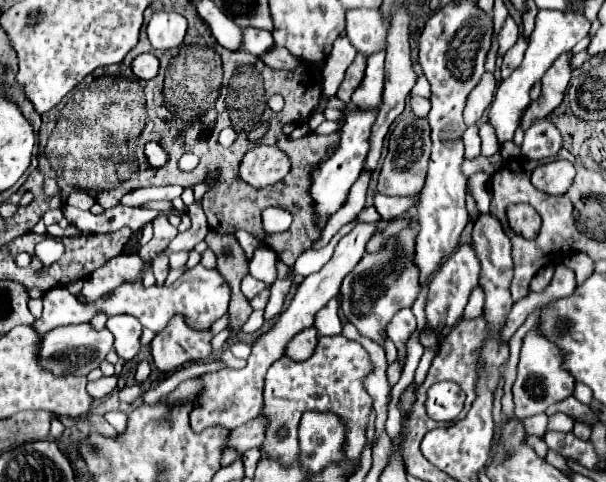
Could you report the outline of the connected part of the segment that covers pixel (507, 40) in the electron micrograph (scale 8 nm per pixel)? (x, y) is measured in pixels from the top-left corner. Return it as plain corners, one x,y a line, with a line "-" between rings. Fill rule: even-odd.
508,16
506,18
506,22
504,22
504,28
500,30
500,34
498,34
498,44
500,44
500,54
504,54
508,48
512,48
514,44
516,44
516,40
518,40
518,36
520,36
520,30
518,30
518,24
514,22
514,18
512,16

